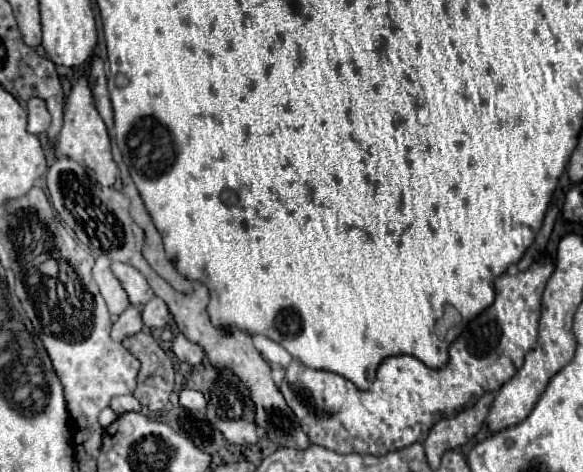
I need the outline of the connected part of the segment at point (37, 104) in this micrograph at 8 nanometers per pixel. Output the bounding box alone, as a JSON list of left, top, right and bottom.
[28,98,50,134]

